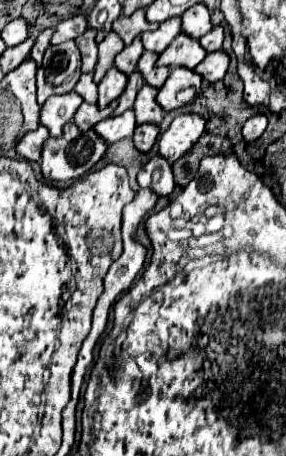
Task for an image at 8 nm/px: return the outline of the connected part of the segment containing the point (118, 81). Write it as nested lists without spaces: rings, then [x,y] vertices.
[[[111,67],[105,77],[101,79],[101,83],[97,85],[99,87],[99,101],[97,101],[97,107],[105,107],[109,105],[111,101],[115,101],[121,91],[125,89],[125,83],[127,83],[127,75],[117,71],[117,67]]]

